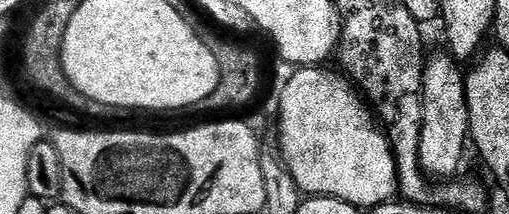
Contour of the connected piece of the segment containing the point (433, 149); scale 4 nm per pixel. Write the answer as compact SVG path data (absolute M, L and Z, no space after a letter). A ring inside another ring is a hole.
M450 54L442 55L432 60L430 57L423 65L423 121L419 134L419 164L431 178L451 178L458 173L455 171L463 160L463 151L469 148L471 130L465 94L467 83L464 73L459 73L460 61Z

